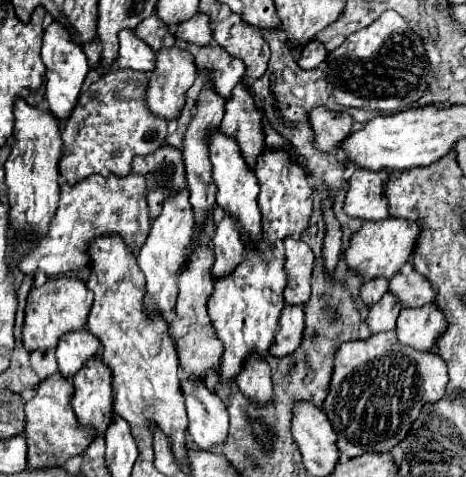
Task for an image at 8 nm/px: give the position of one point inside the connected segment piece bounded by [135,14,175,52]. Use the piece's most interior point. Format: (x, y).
(156, 34)

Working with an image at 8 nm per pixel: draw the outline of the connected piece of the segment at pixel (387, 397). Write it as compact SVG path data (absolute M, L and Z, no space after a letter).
M395 332L343 342L333 356L329 394L321 406L337 434L337 450L349 458L365 452L389 452L405 438L423 404L443 396L447 380L447 366L439 354L399 346Z

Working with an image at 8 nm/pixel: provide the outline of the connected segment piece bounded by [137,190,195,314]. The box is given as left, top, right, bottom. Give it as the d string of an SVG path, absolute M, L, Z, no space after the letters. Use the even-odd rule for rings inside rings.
M187 190L169 198L163 206L159 218L155 218L145 244L137 254L139 270L145 276L145 296L143 306L147 306L147 314L163 314L173 310L175 306L175 274L179 274L179 266L183 266L187 254L191 252L191 230L195 226L193 206L189 204Z

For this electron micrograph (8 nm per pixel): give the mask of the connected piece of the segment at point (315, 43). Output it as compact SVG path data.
M311 40L303 50L301 50L301 56L297 60L297 64L305 70L311 70L311 68L317 68L327 56L327 50L325 50L325 44L319 42L319 40Z

